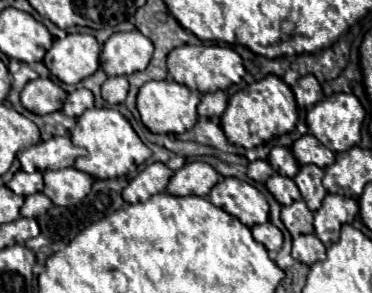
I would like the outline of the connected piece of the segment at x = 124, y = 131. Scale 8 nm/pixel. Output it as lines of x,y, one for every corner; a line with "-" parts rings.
90,108
88,112
84,112
76,120
76,126
72,130
72,142
88,152
86,156
78,158
74,166
100,180
136,172
138,166
152,156
152,150
138,138
130,122
114,108

